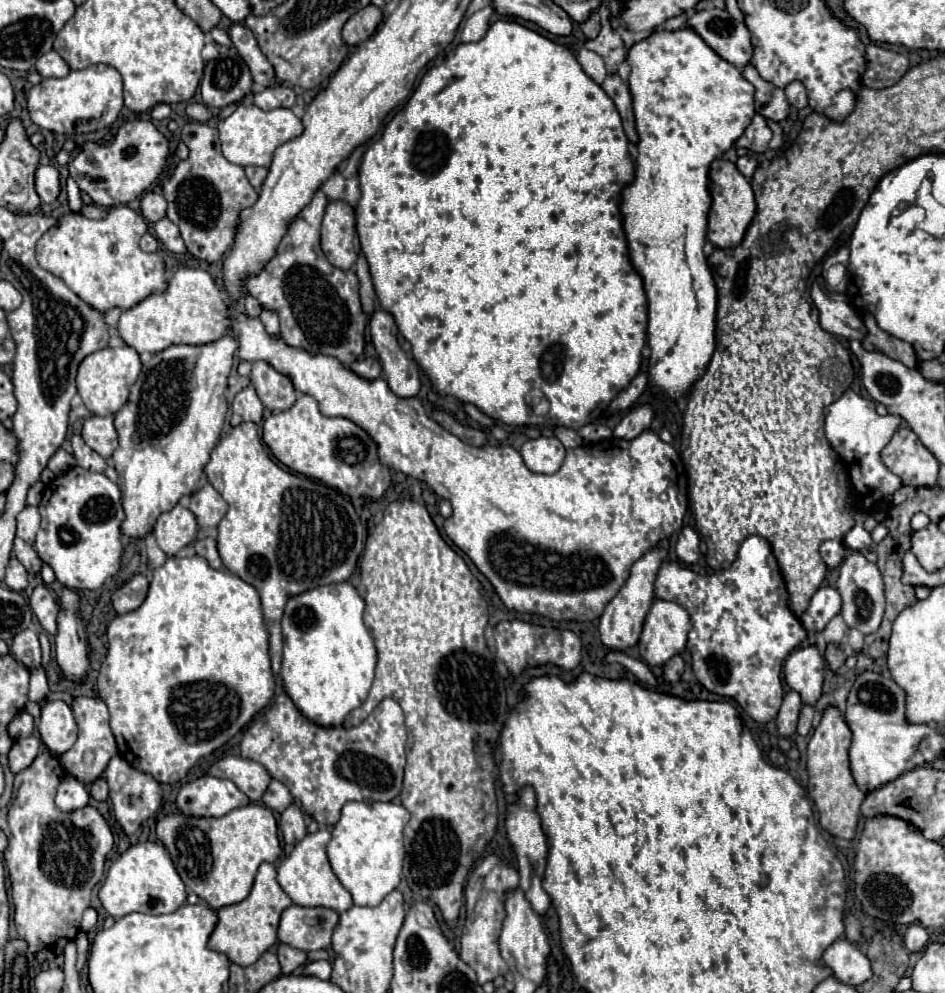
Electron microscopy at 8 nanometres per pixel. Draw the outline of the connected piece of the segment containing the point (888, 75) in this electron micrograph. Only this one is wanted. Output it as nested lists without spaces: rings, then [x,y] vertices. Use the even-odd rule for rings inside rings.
[[[870,43],[866,49],[868,69],[862,77],[862,83],[870,89],[886,89],[900,81],[900,77],[908,71],[910,63],[904,55]]]

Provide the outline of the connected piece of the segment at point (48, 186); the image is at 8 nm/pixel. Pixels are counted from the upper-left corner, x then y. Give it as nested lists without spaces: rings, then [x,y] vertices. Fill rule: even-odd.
[[[40,165],[36,169],[36,191],[44,203],[54,203],[60,195],[60,173],[54,165]]]

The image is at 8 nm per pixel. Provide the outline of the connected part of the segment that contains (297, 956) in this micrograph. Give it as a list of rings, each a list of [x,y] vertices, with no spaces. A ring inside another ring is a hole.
[[[278,943],[278,961],[282,965],[282,973],[290,975],[306,963],[306,953],[300,949],[294,949],[286,943]]]

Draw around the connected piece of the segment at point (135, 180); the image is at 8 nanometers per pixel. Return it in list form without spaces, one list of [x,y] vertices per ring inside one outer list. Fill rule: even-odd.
[[[134,119],[124,123],[114,141],[110,143],[86,143],[80,153],[70,161],[70,177],[78,187],[92,197],[100,207],[120,207],[142,195],[144,189],[160,175],[168,157],[168,139],[144,119]]]

